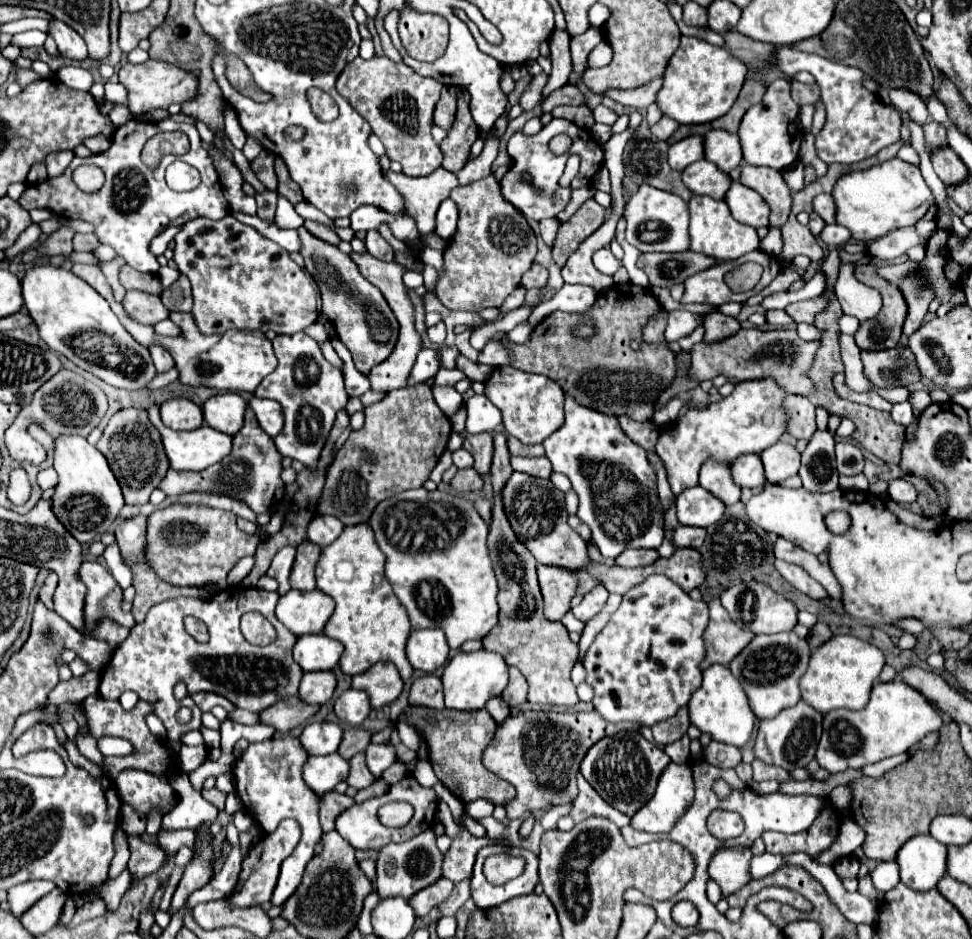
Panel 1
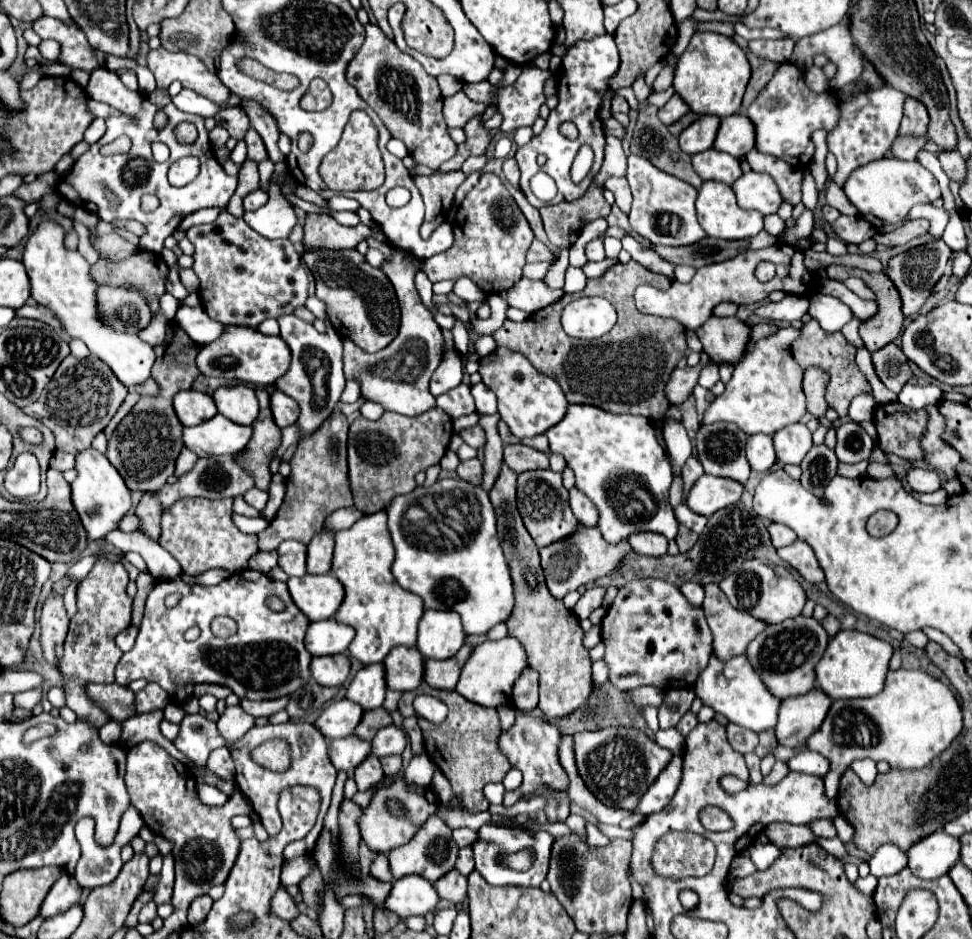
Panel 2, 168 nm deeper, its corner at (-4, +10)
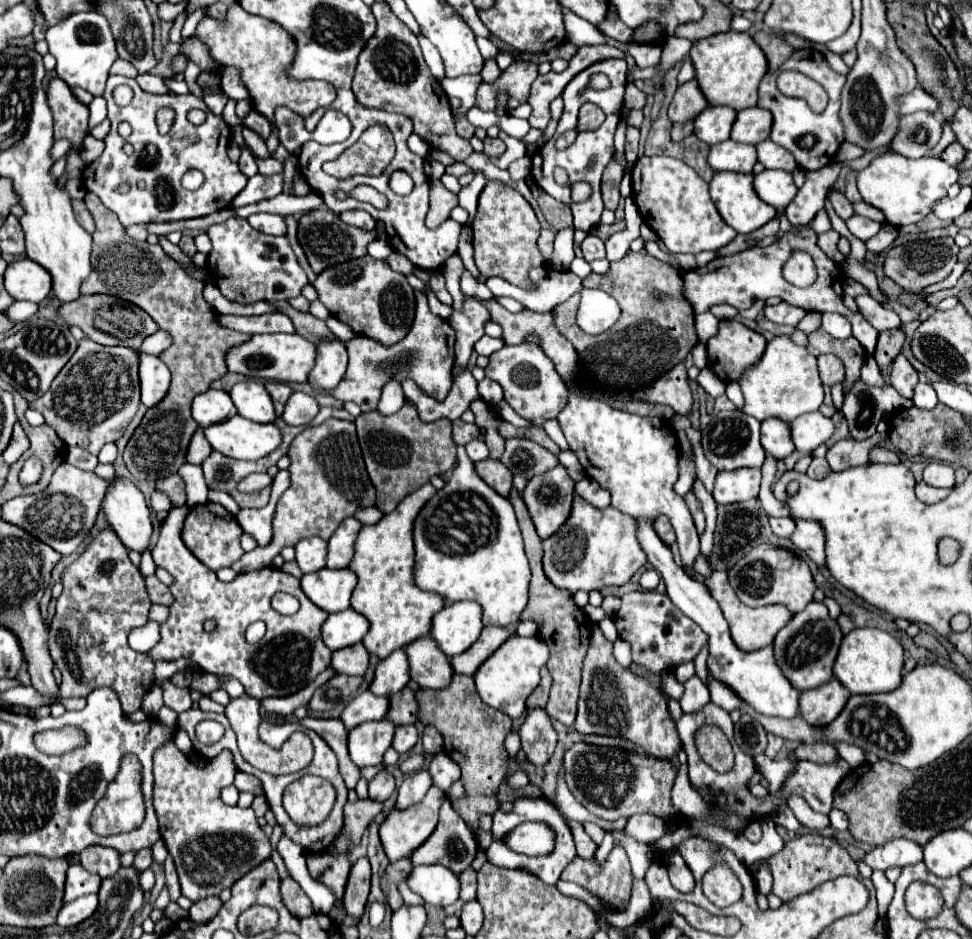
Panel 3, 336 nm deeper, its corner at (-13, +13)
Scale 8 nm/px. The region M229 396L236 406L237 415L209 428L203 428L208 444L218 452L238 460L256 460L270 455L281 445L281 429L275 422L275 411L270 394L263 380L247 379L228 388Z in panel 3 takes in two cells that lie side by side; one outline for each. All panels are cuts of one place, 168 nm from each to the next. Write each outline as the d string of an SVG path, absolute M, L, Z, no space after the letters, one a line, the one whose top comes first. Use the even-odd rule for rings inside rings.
M247 379L228 388L237 415L247 420L269 424L275 422L275 411L263 380Z
M239 415L203 428L203 434L213 450L238 460L263 458L281 445L281 429L274 423L259 424Z

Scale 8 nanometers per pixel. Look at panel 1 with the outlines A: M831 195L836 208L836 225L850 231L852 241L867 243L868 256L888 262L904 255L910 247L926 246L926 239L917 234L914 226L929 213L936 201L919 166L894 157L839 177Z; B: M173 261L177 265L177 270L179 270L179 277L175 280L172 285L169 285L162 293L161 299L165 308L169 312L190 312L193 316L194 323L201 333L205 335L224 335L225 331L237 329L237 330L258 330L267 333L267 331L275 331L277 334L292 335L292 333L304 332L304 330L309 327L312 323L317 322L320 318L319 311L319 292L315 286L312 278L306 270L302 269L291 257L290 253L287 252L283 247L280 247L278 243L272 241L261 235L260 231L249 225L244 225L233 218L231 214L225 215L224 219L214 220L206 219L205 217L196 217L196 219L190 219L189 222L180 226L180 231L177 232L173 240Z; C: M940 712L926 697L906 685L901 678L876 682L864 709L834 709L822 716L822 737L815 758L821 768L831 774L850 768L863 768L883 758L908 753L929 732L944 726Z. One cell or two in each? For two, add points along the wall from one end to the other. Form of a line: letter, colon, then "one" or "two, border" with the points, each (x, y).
A: two, border (913, 226), (896, 228), (867, 243)
B: two, border (180, 274), (183, 273), (190, 283), (193, 299), (191, 311)
C: one

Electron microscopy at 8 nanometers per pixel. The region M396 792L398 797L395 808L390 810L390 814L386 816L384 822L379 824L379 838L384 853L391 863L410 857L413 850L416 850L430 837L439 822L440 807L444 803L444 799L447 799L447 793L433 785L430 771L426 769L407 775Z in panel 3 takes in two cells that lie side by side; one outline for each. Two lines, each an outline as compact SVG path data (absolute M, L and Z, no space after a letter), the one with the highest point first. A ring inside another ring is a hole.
M426 769L407 775L400 788L397 788L395 808L409 809L409 806L419 804L432 786L432 776Z
M433 785L419 804L409 806L409 809L394 808L390 810L390 814L386 816L384 822L379 824L379 838L389 862L393 863L402 858L410 857L413 850L416 850L430 837L430 834L436 829L437 822L439 822L439 811L444 799L447 799L447 793Z

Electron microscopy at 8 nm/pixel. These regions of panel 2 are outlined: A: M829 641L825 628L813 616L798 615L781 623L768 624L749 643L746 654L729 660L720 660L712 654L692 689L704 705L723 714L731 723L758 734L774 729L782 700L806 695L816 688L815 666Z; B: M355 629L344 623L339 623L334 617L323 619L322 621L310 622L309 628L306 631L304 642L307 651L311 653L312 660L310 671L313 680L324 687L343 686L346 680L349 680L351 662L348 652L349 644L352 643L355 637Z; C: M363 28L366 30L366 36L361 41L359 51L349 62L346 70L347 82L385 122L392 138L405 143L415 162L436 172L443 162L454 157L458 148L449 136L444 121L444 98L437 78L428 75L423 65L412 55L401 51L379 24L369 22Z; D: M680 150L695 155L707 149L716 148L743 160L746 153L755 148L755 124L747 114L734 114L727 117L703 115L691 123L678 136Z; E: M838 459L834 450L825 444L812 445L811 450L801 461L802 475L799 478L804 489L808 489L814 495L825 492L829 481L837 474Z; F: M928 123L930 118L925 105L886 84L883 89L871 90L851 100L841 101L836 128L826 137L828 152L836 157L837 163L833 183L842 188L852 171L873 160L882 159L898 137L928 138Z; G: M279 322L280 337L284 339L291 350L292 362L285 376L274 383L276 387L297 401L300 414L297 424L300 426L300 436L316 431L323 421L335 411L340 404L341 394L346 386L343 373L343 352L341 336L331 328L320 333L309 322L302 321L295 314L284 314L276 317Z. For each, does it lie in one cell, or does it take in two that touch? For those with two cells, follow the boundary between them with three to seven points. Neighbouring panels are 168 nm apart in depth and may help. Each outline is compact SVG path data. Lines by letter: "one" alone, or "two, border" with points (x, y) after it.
A: two, border (746, 654), (747, 660), (763, 681), (763, 684), (781, 700)
B: two, border (346, 653), (340, 652), (312, 656)
C: one
D: two, border (721, 118), (713, 141), (714, 147)
E: one
F: two, border (907, 96), (903, 104), (903, 114), (899, 121), (898, 136)
G: one

